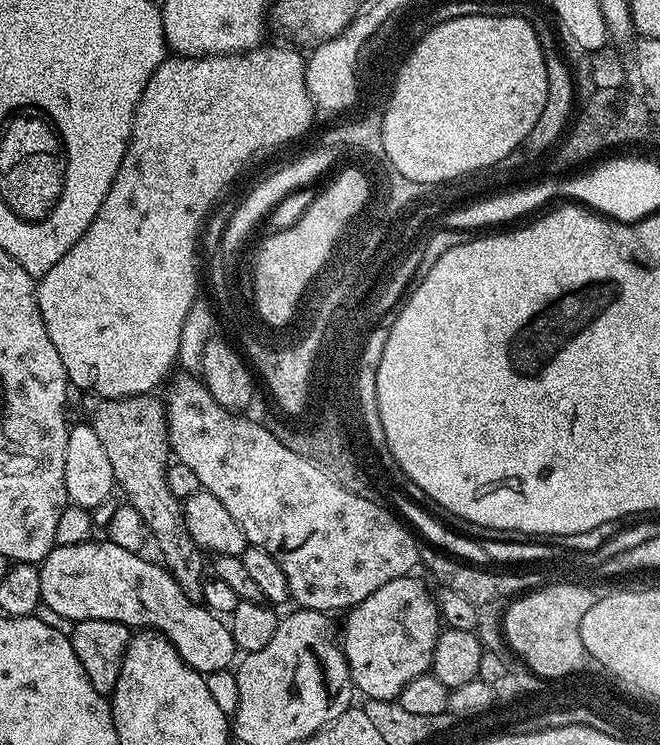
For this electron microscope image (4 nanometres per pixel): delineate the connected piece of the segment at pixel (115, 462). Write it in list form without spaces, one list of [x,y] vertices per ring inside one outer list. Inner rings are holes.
[[[159,395],[130,396],[122,400],[101,399],[100,405],[92,412],[90,425],[102,442],[106,455],[110,458],[113,478],[128,495],[132,503],[131,511],[144,519],[151,543],[156,543],[160,551],[159,559],[168,573],[182,586],[182,594],[190,602],[201,603],[204,599],[205,553],[190,538],[186,530],[186,518],[181,501],[168,485],[168,465],[170,463],[170,445],[168,442],[168,417],[165,405]]]

